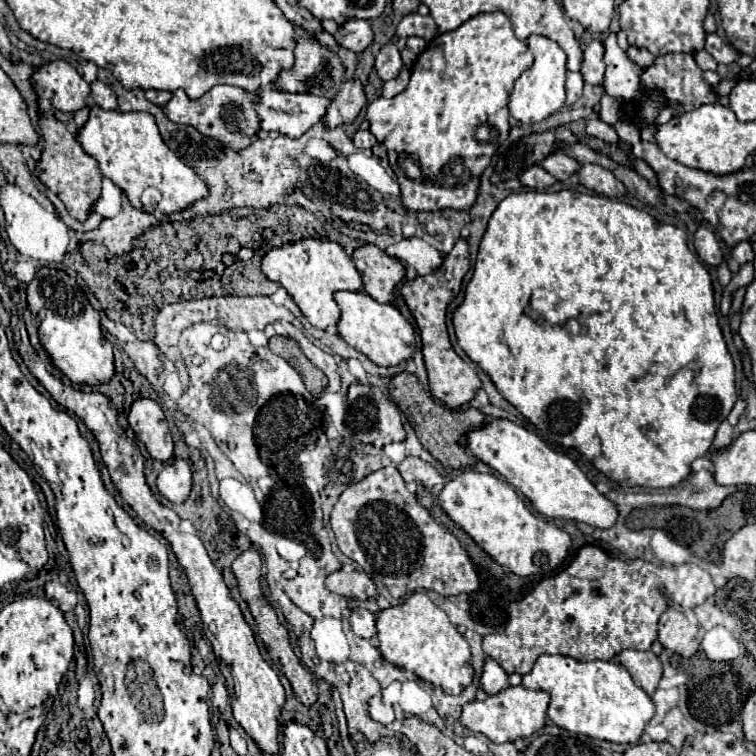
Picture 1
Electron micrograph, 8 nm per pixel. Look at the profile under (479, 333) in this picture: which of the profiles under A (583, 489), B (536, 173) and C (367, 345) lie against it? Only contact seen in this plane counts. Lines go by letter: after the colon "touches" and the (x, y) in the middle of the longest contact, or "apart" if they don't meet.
A: touches (543, 437)
B: touches (534, 189)
C: apart

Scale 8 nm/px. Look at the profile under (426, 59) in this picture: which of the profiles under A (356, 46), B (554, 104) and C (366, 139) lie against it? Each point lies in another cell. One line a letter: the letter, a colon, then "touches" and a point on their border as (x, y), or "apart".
A: apart
B: touches (518, 77)
C: touches (374, 135)

